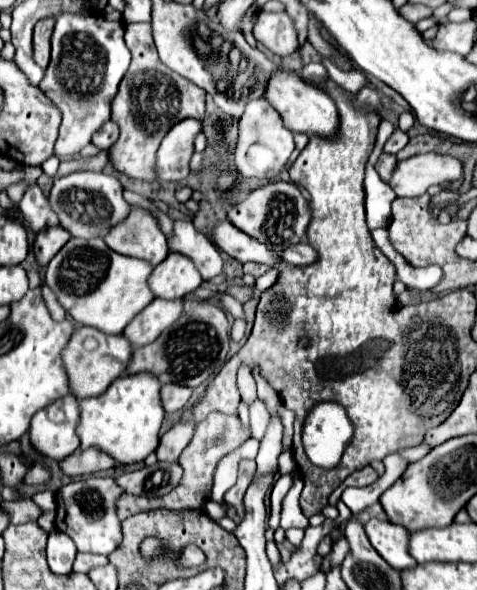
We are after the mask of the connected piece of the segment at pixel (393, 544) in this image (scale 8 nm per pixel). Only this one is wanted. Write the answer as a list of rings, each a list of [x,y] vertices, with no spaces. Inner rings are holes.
[[[369,519],[365,523],[367,537],[375,551],[397,571],[411,569],[417,565],[413,557],[409,557],[409,531],[401,525],[395,525],[391,521],[379,521],[379,519]]]

